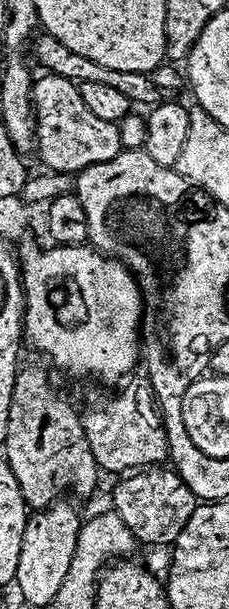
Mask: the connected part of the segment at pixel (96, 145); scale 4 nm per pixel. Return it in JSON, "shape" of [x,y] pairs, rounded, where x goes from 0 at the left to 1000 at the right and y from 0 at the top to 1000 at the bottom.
{"shape":[[[170,123],[131,149],[131,161],[148,166],[157,256],[205,269],[197,274],[223,284],[336,286],[371,276],[472,266],[537,248],[528,209],[454,200],[454,194],[419,194],[419,187],[367,174],[341,140],[297,128]]]}

